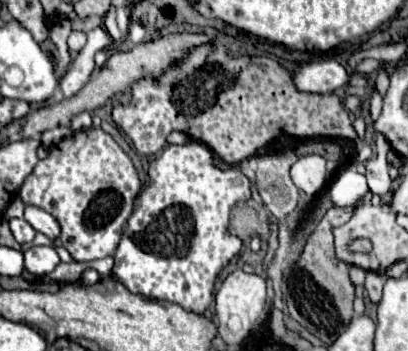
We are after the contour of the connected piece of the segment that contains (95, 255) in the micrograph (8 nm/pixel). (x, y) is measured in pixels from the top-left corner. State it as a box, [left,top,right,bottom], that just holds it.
[19,127,141,261]

